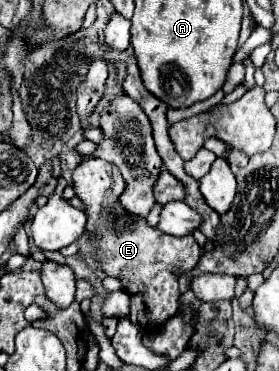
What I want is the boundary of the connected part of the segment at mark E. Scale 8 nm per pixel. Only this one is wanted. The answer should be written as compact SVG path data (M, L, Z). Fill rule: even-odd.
M82 160L80 166L74 170L72 180L76 196L86 204L86 230L94 234L96 246L102 250L100 260L104 272L108 276L120 276L128 294L144 294L150 322L156 328L162 326L178 312L180 306L180 290L178 280L174 276L174 268L186 272L198 264L202 254L198 242L192 236L166 236L158 228L150 226L144 218L136 218L124 212L118 202L118 196L126 188L124 178L120 176L120 170L114 168L114 164L108 164L106 160Z

